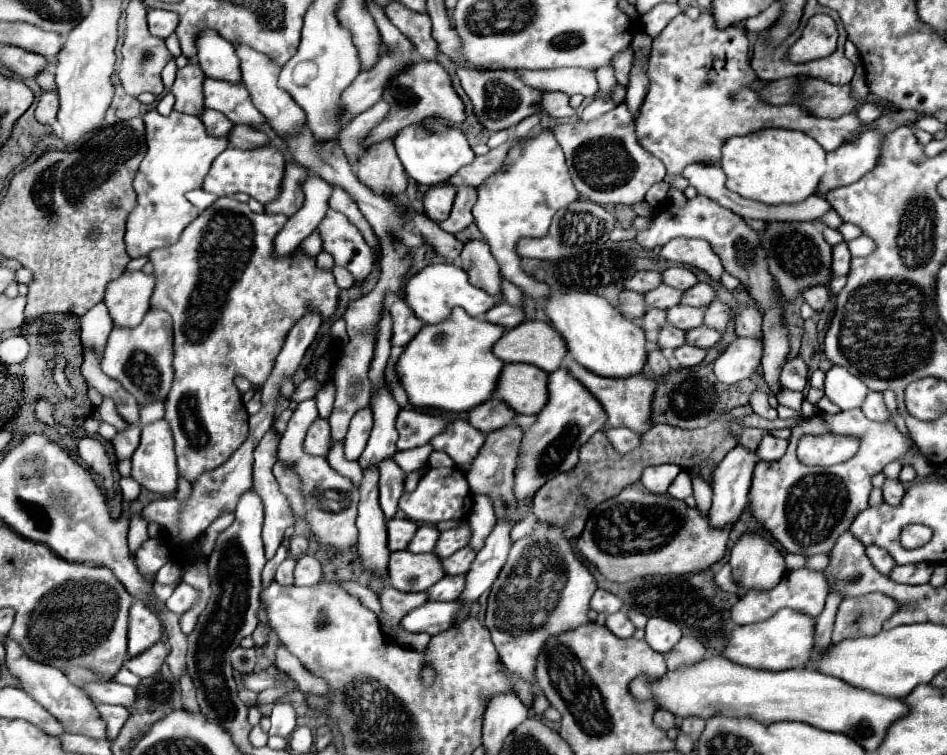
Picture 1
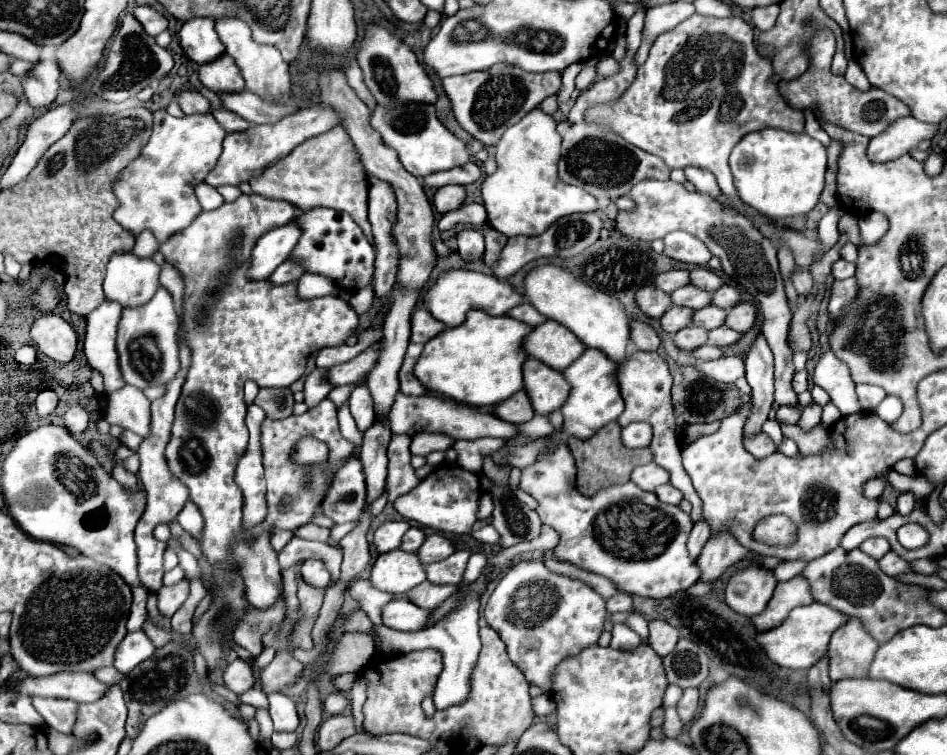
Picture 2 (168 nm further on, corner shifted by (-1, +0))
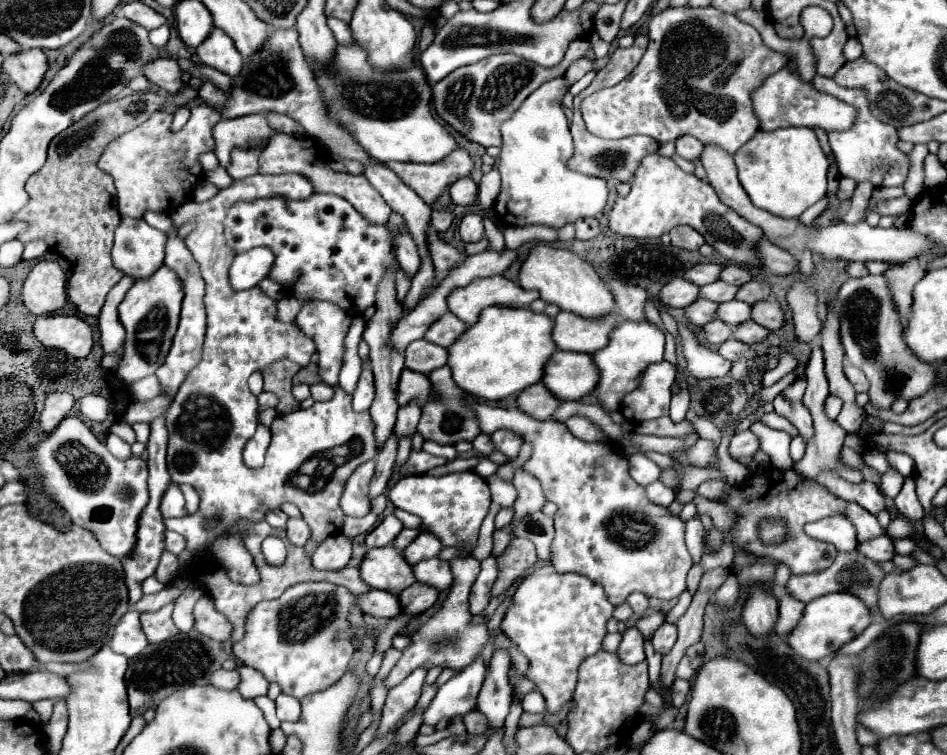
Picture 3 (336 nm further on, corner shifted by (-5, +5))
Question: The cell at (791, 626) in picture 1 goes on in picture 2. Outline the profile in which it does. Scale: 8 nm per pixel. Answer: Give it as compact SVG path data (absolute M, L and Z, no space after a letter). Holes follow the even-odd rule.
M814 602L810 606L800 606L792 610L792 614L788 614L788 618L780 626L776 626L776 630L756 634L756 642L760 642L760 648L764 650L764 654L768 654L768 658L772 658L772 662L776 662L778 666L806 670L814 666L818 658L828 650L832 632L840 628L846 620L848 616L836 612L834 608Z

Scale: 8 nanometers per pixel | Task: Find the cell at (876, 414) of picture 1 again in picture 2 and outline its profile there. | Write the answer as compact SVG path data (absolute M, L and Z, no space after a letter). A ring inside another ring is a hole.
M858 384L856 394L858 394L862 410L866 410L866 412L874 410L886 398L886 394L884 394L884 390L880 390L880 386L870 386L870 384Z

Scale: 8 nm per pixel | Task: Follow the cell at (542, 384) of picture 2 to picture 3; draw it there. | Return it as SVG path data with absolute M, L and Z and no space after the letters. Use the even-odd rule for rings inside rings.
M556 351L544 373L544 385L560 401L582 399L596 389L596 381L600 381L600 373L596 373L590 353Z

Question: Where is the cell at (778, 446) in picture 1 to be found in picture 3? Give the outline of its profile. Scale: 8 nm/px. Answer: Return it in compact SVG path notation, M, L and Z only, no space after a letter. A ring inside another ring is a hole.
M752 431L736 433L728 445L728 453L732 459L752 457L758 451L758 437Z

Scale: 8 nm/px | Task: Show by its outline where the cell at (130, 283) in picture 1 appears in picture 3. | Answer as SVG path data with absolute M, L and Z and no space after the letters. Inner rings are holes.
M122 215L120 225L116 227L114 233L112 261L122 273L130 277L150 277L164 261L164 245L166 245L166 235L162 231L150 227L144 219L132 219Z

